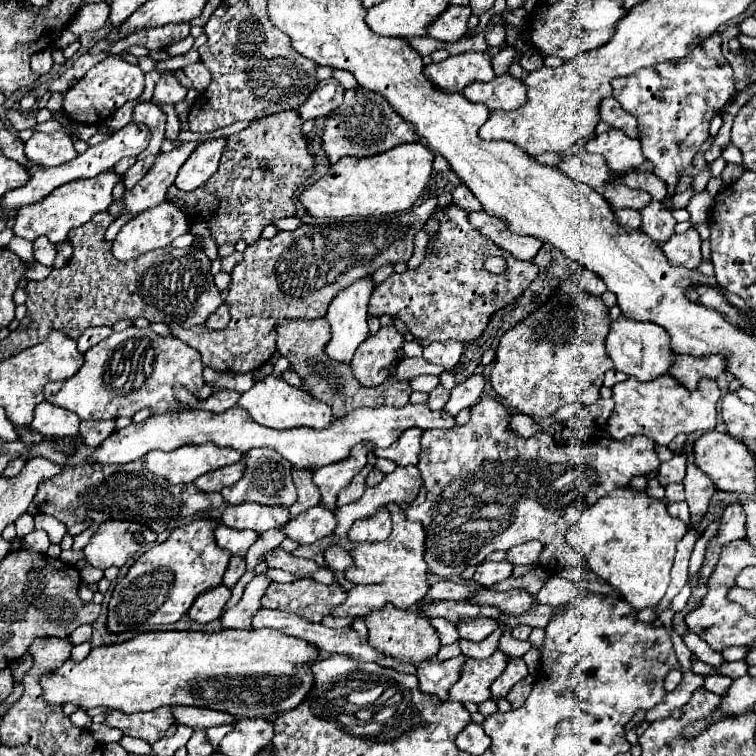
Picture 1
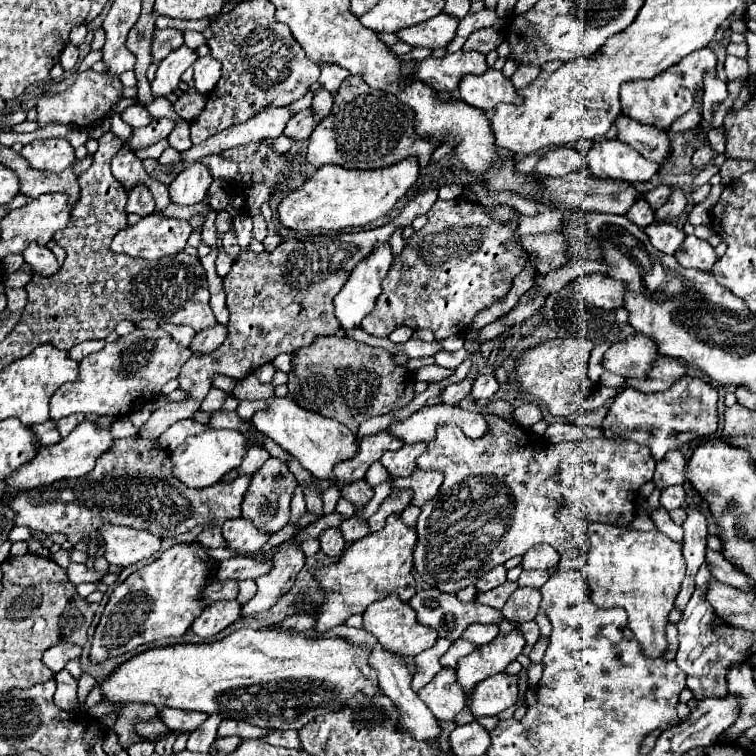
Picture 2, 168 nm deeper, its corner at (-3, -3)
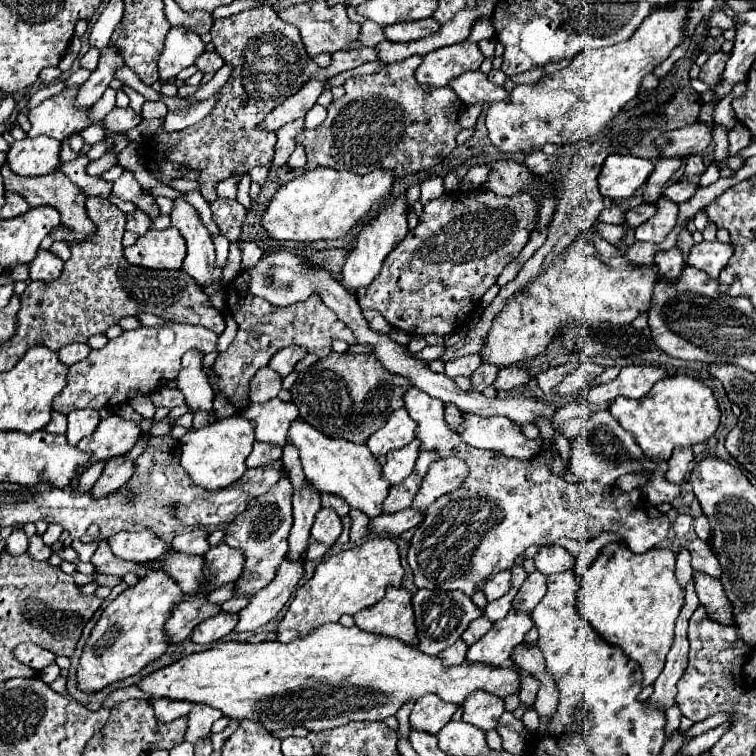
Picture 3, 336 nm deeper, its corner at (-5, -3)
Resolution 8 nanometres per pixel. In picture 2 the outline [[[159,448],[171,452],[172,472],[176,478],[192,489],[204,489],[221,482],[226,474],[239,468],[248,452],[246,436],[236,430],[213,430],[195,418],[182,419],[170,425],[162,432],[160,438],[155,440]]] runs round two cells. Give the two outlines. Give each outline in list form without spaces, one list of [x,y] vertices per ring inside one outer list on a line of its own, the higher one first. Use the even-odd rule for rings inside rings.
[[[195,418],[182,419],[181,421],[176,421],[162,432],[161,437],[155,440],[155,444],[159,445],[159,448],[167,449],[172,452],[172,450],[177,449],[178,445],[181,445],[186,438],[199,435],[199,433],[208,430],[208,426],[196,422]]]
[[[219,429],[199,433],[186,438],[177,449],[171,452],[172,472],[176,478],[192,489],[204,489],[221,482],[226,474],[239,468],[248,452],[246,436],[236,430]]]

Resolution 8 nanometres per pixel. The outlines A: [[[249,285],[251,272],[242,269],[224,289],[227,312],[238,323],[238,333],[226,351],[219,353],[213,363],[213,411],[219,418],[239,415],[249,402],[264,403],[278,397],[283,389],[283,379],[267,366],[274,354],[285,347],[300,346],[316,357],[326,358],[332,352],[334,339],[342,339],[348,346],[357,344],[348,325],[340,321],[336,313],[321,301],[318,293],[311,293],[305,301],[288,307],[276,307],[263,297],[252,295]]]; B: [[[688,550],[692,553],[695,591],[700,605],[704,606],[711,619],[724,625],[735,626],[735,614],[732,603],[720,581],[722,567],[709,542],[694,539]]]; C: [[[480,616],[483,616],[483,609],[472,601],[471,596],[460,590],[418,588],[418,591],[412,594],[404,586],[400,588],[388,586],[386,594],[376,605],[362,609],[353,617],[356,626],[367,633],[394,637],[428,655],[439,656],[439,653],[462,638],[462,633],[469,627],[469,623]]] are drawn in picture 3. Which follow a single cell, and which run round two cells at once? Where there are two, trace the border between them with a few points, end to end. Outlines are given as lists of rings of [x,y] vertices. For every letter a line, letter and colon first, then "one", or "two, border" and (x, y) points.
A: two, border (266, 366), (261, 367), (249, 380), (249, 401)
B: two, border (695, 572), (707, 573), (719, 580)
C: two, border (413, 594), (410, 601), (418, 639), (417, 647)

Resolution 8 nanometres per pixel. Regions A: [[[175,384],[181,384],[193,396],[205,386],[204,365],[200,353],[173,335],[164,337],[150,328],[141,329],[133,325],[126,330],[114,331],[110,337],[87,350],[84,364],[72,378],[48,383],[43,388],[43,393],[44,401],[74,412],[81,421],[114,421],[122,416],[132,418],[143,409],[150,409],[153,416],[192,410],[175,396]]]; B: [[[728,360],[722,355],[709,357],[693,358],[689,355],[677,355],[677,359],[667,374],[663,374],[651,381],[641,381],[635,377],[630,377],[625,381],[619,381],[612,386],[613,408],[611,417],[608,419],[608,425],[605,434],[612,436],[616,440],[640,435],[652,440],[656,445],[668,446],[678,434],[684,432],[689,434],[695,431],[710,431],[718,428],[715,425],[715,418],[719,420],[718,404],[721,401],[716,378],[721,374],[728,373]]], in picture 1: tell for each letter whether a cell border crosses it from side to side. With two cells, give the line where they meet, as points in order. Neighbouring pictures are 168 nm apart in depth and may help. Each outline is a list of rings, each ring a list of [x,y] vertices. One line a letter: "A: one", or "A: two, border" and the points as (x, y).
A: one
B: two, border (668, 373), (689, 389), (695, 389), (704, 377), (714, 380)

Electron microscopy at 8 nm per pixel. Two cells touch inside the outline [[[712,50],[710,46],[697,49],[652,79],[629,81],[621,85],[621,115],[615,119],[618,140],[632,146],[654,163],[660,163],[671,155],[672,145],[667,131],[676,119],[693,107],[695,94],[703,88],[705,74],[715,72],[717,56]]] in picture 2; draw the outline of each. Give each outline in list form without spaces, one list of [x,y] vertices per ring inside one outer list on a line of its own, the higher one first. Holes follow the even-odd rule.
[[[710,46],[697,49],[652,79],[629,81],[621,85],[619,92],[621,114],[644,125],[654,125],[658,129],[668,131],[676,119],[693,107],[695,94],[703,88],[705,74],[715,72],[717,56],[712,50]]]
[[[625,114],[618,115],[615,125],[618,129],[618,140],[632,146],[645,159],[660,163],[672,154],[671,140],[667,130],[633,121],[633,118],[626,117]]]

